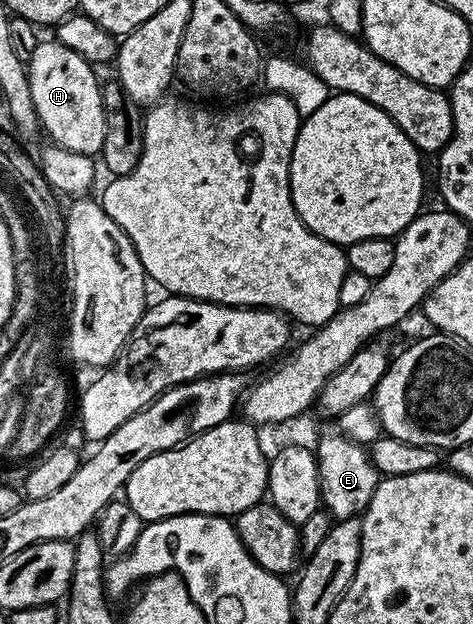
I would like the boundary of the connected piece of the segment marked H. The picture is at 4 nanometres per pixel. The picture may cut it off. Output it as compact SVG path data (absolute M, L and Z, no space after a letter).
M56 41L38 42L35 53L27 65L29 84L31 85L31 101L35 101L35 113L41 122L41 131L49 134L56 146L67 149L71 153L79 153L90 157L96 156L103 145L105 136L105 114L101 100L102 84L97 83L94 64L88 63L75 49L67 49L67 45Z

